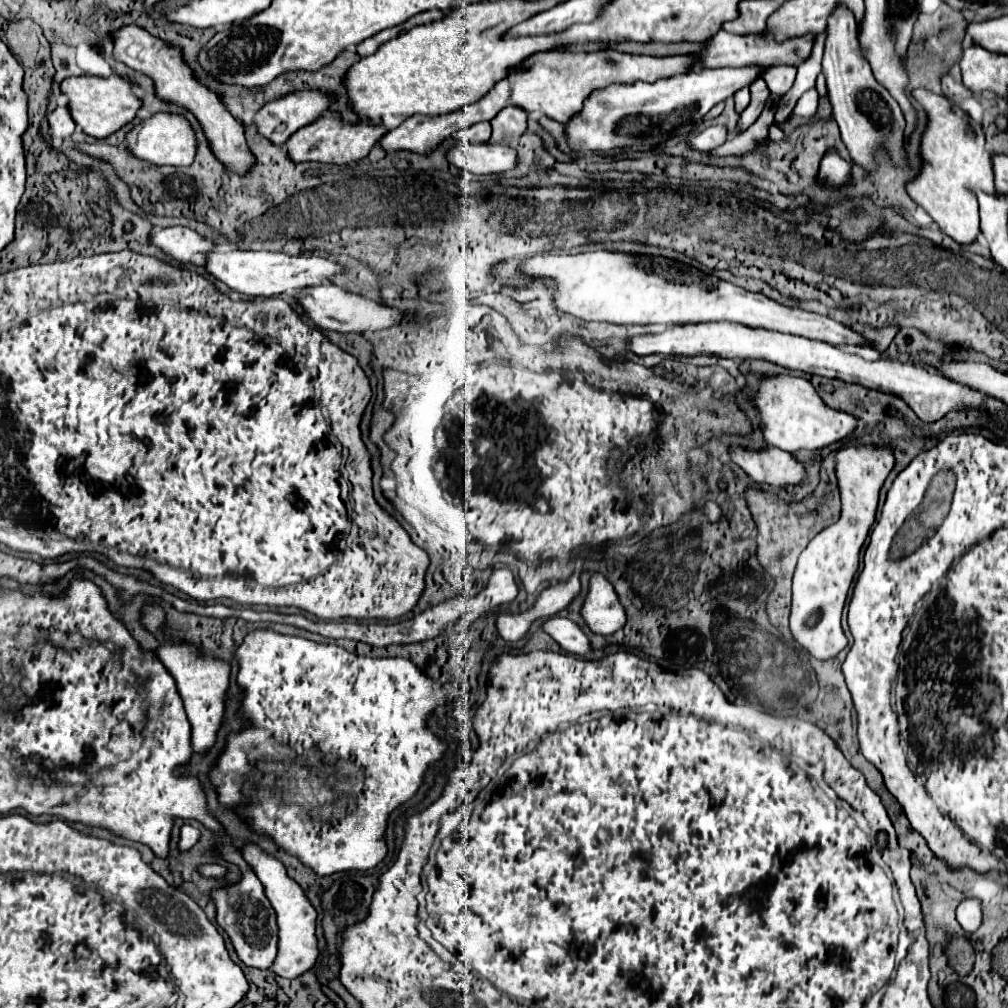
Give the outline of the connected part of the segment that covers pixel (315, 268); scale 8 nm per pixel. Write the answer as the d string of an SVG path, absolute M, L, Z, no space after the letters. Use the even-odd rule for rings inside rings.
M210 251L206 255L204 269L218 281L226 283L232 291L244 293L244 295L262 295L262 297L274 297L274 295L294 295L300 287L312 287L320 283L330 283L330 277L340 271L340 265L316 257L316 255L300 255L290 257L286 253L272 253L272 251Z

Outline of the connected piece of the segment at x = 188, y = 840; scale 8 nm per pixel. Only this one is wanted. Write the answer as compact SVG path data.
M182 825L178 849L180 849L180 851L188 851L188 849L192 849L198 841L200 841L200 831L198 831L196 827L192 827L192 825Z

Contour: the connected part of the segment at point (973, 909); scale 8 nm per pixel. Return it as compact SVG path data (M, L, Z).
M966 899L956 909L956 919L966 933L974 933L982 925L982 909L978 899Z

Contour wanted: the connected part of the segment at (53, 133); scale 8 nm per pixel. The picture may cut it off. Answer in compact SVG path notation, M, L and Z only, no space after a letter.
M56 107L50 115L48 115L48 127L50 127L50 137L54 143L62 143L66 137L72 135L74 131L74 123L72 117L68 115L66 107Z

